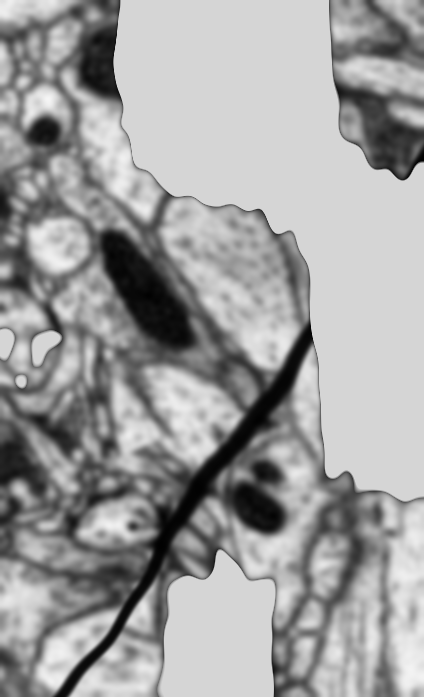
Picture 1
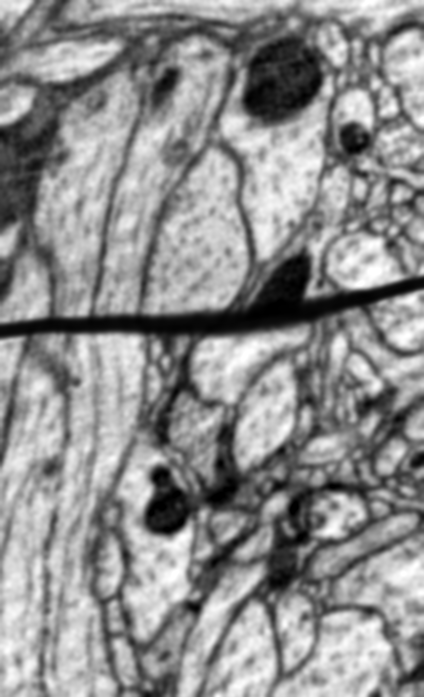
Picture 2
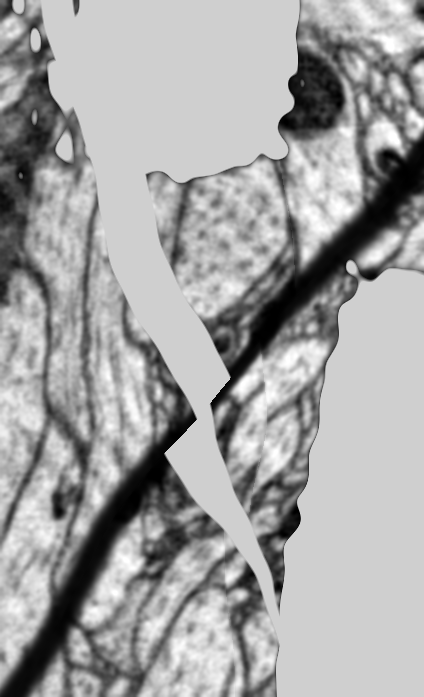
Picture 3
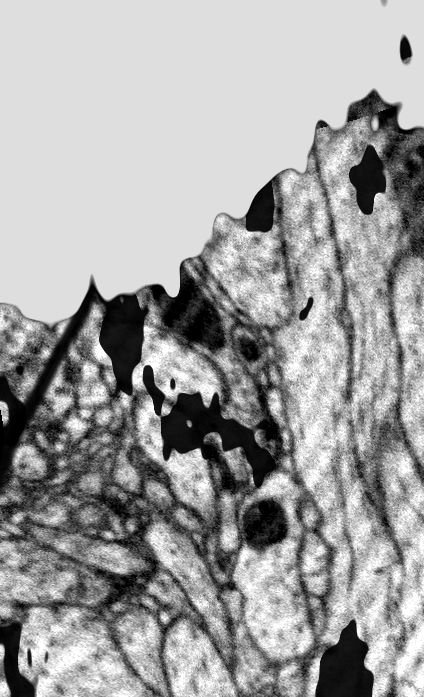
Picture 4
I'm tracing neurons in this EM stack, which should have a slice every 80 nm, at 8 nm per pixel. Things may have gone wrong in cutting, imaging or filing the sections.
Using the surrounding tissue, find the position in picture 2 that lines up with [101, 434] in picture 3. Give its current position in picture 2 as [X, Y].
[85, 398]

